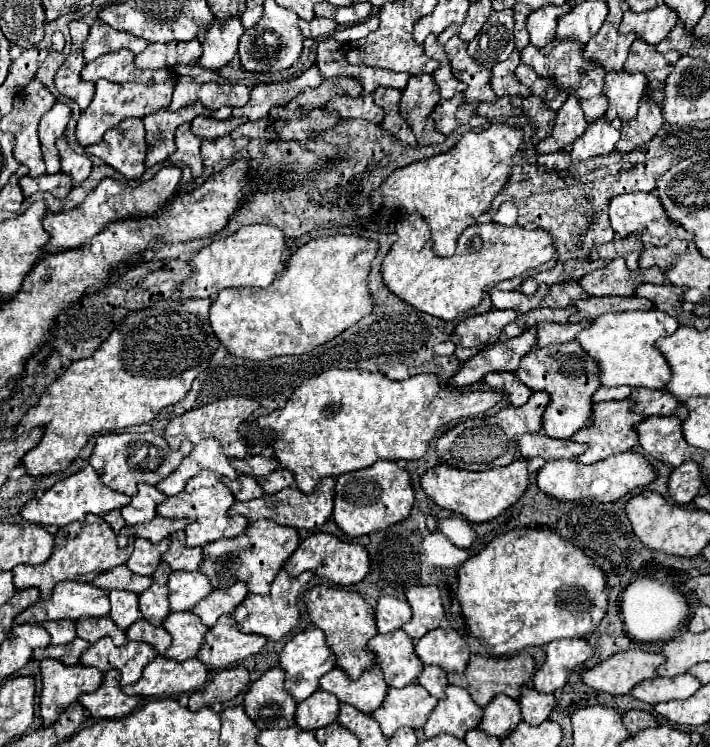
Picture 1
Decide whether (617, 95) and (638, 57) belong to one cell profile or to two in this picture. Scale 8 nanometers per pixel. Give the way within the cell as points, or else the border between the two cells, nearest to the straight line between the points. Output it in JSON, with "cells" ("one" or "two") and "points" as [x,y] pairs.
{"cells":"two","points":[[623,70],[626,73],[631,74],[634,74],[635,72],[642,72],[647,77],[648,85]]}

